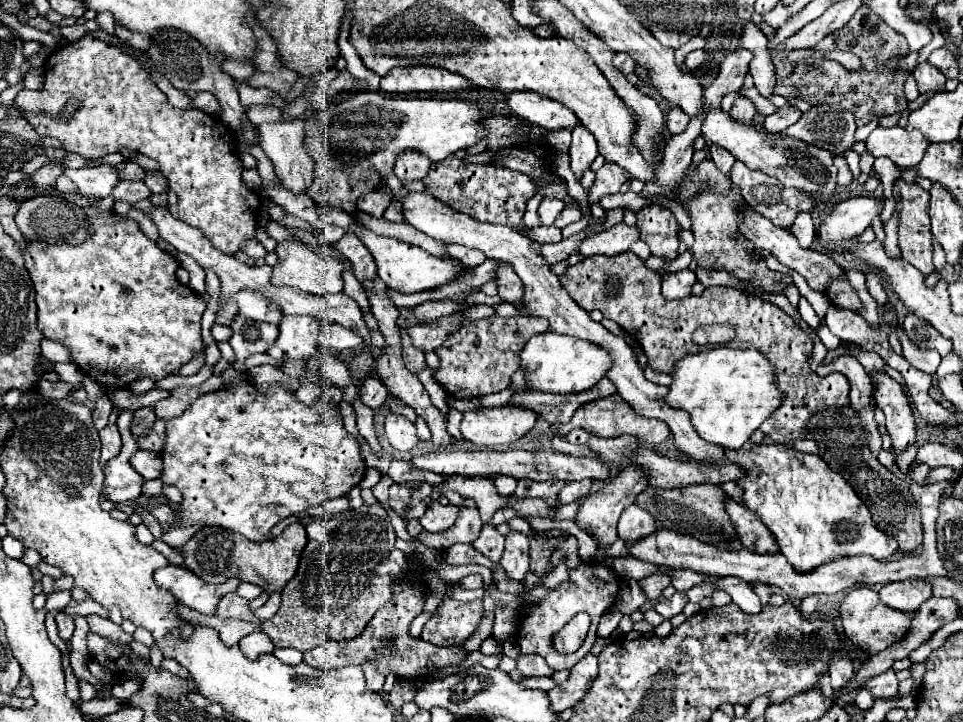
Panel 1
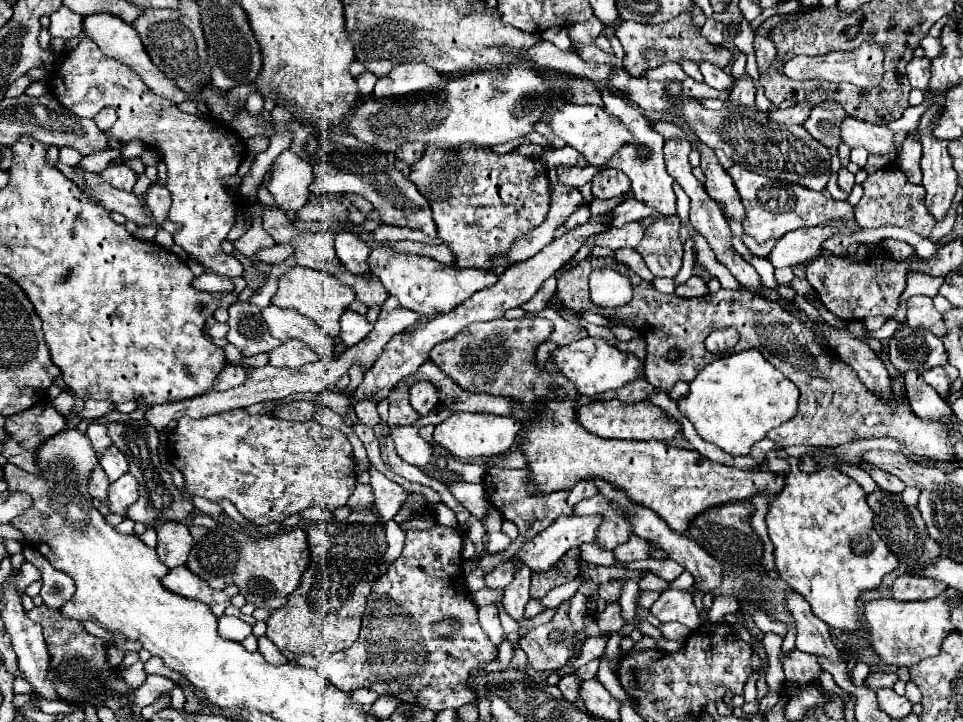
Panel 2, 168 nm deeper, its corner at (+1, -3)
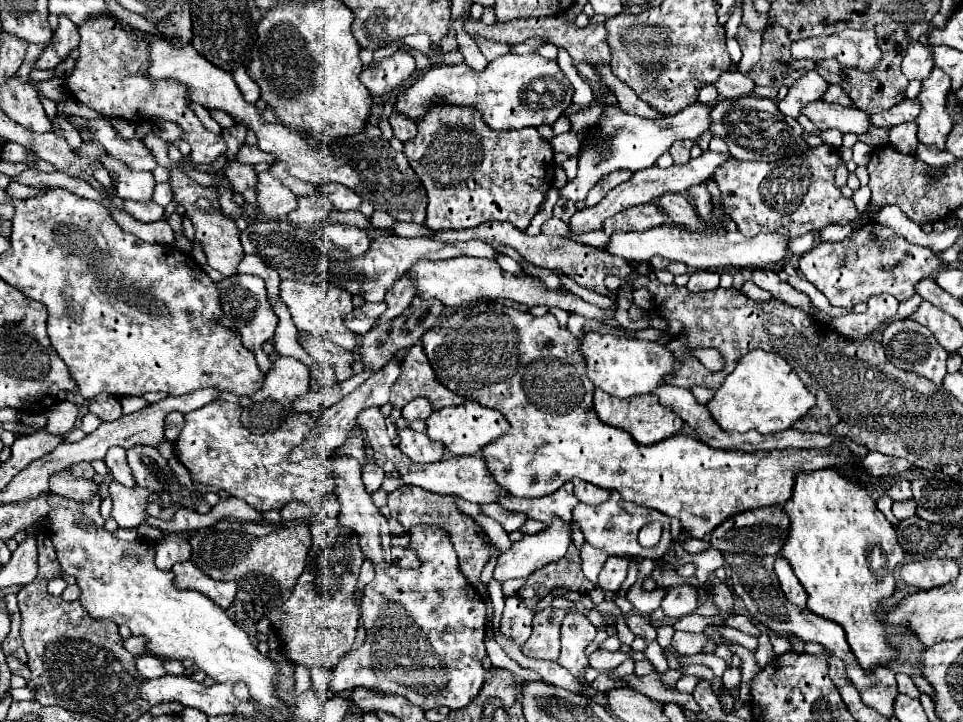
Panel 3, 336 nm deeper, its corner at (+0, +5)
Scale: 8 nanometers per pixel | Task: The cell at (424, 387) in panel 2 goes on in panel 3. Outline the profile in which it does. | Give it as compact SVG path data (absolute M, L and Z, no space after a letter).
M414 399L414 401L410 401L410 403L402 409L402 417L408 419L408 421L428 419L428 415L430 415L432 411L434 411L434 409L430 407L430 403L426 403L426 399Z

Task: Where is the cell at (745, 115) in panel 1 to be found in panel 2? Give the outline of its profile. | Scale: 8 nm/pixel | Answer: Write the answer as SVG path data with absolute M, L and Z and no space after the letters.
M749 75L741 77L729 95L729 105L733 107L753 107L755 105L755 85Z

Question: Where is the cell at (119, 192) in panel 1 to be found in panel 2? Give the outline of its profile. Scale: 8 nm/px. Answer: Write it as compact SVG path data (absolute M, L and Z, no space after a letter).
M151 185L147 189L147 195L145 195L145 203L149 209L153 209L153 213L161 219L161 223L167 219L167 211L171 207L171 195L165 187L161 185Z

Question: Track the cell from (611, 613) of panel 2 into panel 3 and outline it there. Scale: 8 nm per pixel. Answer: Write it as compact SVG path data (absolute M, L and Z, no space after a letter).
M640 615L626 617L626 624L634 631L634 635L640 635L640 637L646 635L648 643L652 643L656 639L656 629L646 621L646 617L640 617Z

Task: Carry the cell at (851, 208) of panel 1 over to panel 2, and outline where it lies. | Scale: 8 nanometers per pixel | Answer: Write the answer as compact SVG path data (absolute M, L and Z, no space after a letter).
M821 225L811 229L797 229L789 231L789 235L783 235L775 249L767 255L773 267L793 267L799 263L807 263L821 255L823 243L831 237L839 235L839 225Z

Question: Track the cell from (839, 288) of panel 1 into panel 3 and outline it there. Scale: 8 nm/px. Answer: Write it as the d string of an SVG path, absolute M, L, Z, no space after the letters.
M864 223L862 227L854 229L850 237L838 241L838 243L818 243L808 253L800 257L800 273L830 301L834 307L852 309L856 303L866 301L878 293L894 295L898 301L910 299L914 291L914 283L918 283L924 277L934 277L942 269L942 261L938 255L922 245L912 245L904 237L896 235L890 227L880 223Z

